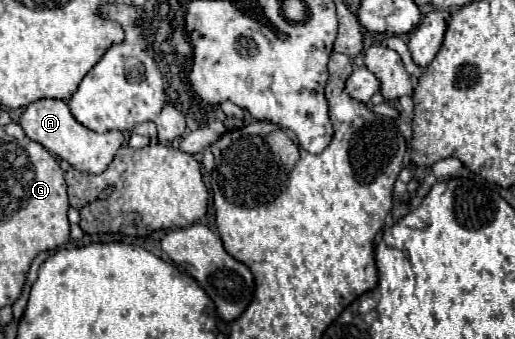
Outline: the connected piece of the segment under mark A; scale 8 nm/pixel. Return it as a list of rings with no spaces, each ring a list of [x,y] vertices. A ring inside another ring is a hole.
[[[37,100],[37,102],[31,102],[25,108],[19,124],[23,126],[25,134],[31,140],[43,144],[53,156],[57,156],[61,160],[67,160],[73,168],[77,168],[81,172],[89,172],[89,174],[105,172],[105,168],[109,166],[113,156],[117,154],[117,150],[125,142],[125,136],[119,130],[99,134],[99,132],[93,132],[93,130],[81,126],[71,116],[69,106],[67,106],[65,100]]]

